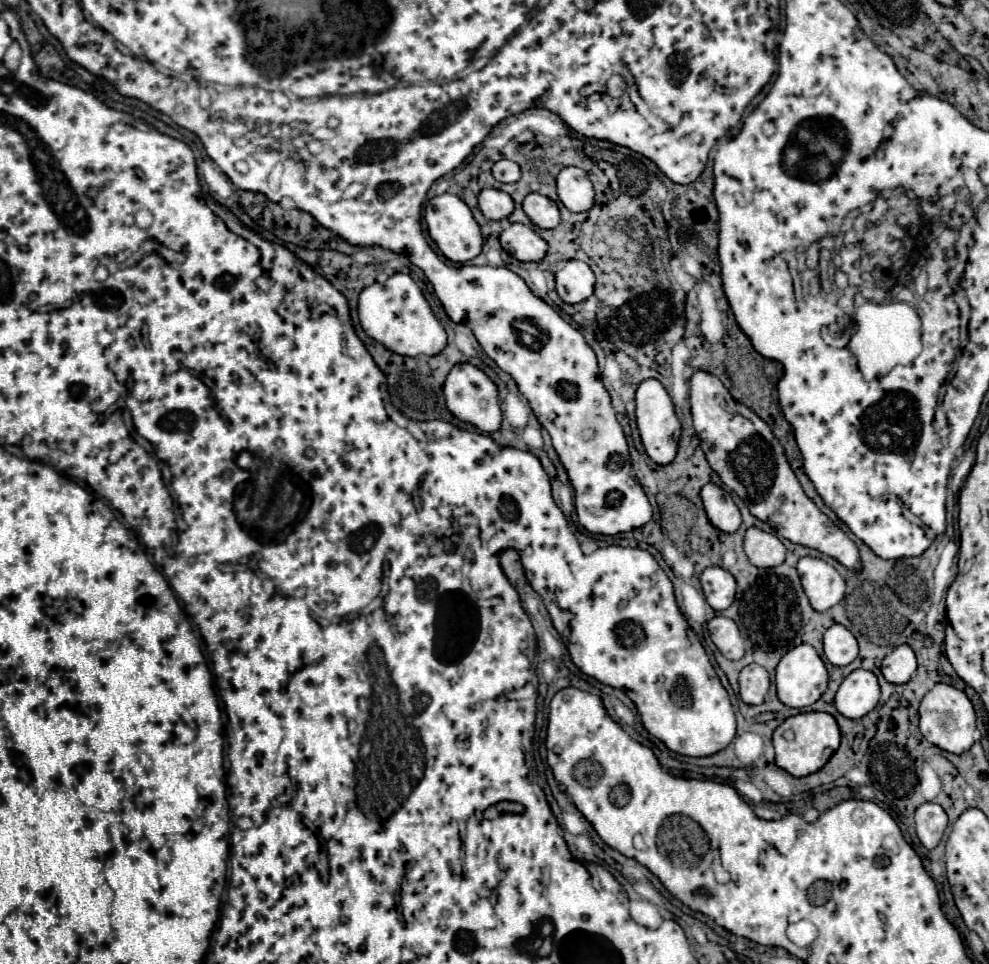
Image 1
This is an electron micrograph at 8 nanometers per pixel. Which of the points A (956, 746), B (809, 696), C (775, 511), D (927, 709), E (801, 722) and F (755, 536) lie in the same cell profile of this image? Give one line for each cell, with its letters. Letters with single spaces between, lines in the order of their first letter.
A D
B
C
E
F

